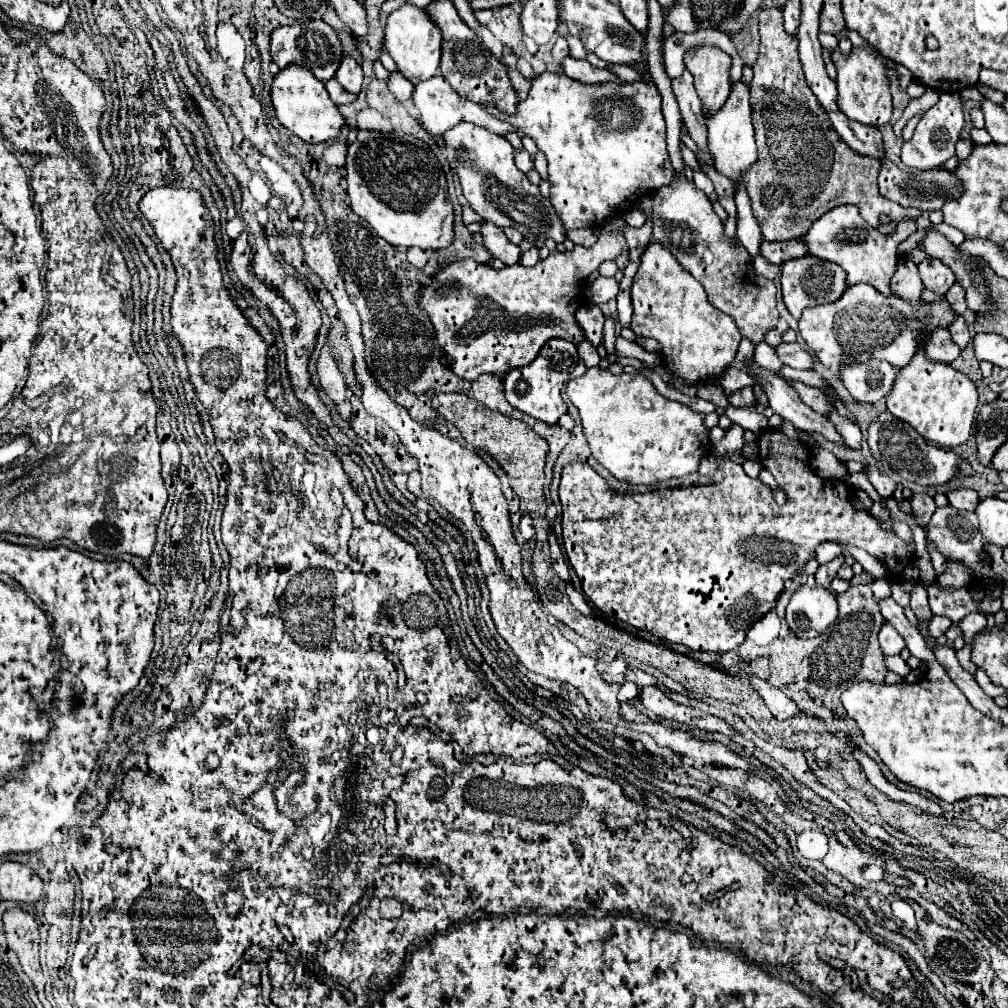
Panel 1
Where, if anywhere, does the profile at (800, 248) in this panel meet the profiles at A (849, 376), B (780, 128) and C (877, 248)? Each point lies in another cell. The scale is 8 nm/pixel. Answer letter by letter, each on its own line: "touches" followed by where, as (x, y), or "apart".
A: apart
B: touches (784, 240)
C: touches (806, 244)

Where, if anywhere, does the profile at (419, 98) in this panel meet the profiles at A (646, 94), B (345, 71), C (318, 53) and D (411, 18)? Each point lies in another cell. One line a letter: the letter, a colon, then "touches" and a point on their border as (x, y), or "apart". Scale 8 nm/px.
A: touches (500, 118)
B: apart
C: apart
D: touches (426, 79)

